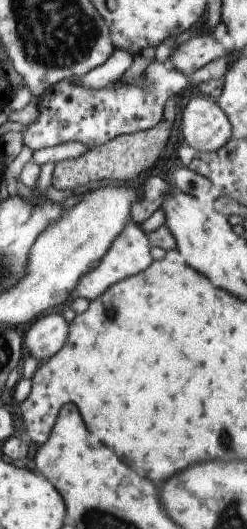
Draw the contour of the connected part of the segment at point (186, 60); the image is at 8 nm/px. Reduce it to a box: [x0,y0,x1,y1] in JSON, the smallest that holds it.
[170,33,228,77]

